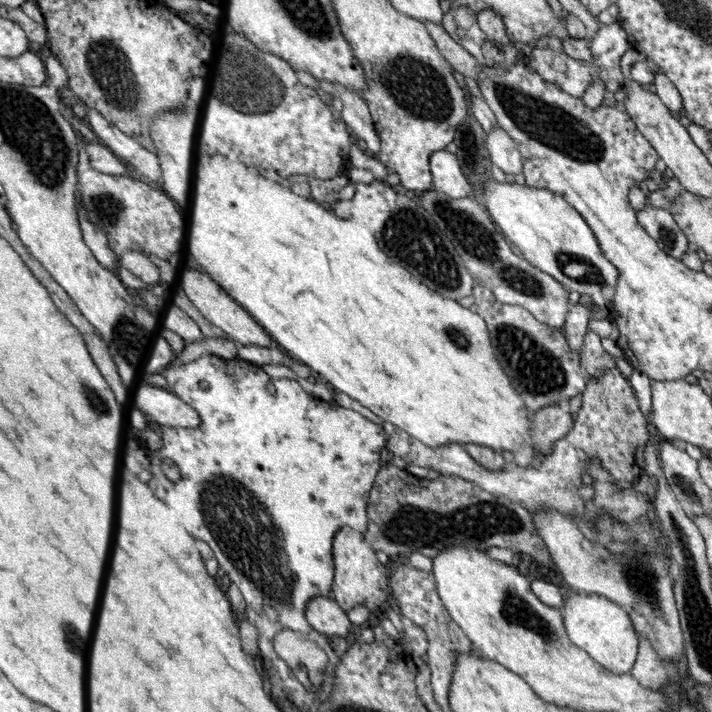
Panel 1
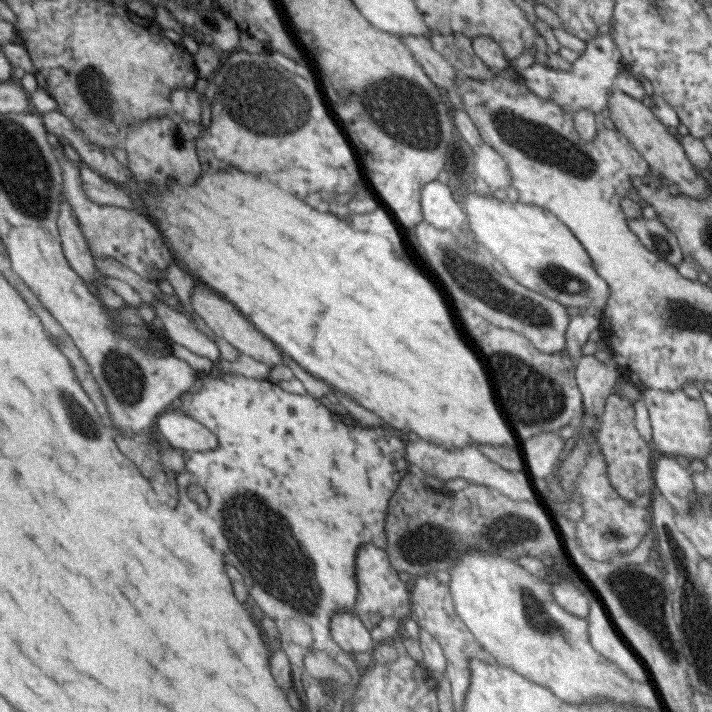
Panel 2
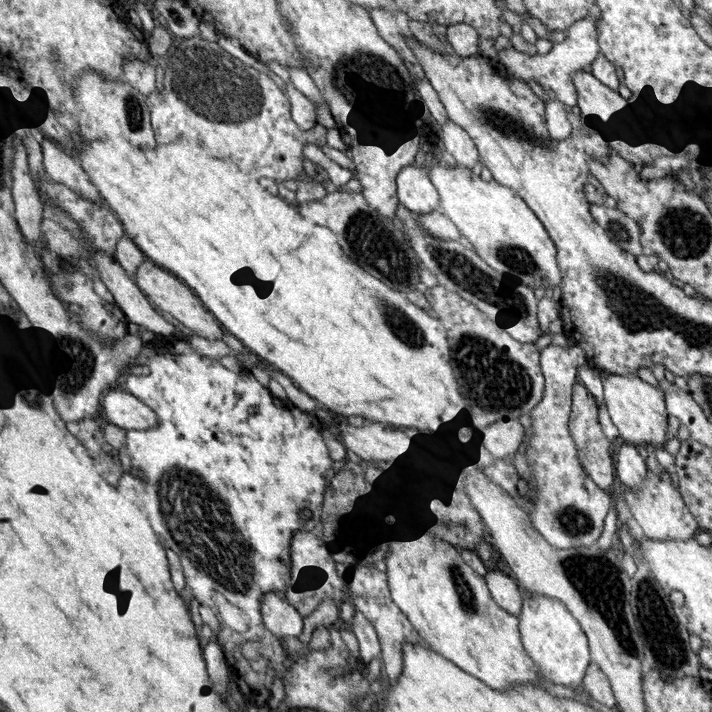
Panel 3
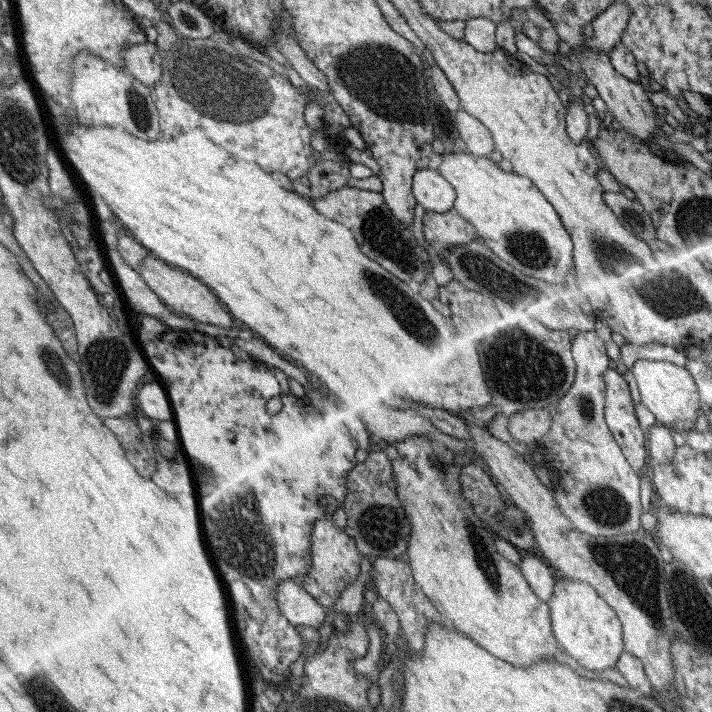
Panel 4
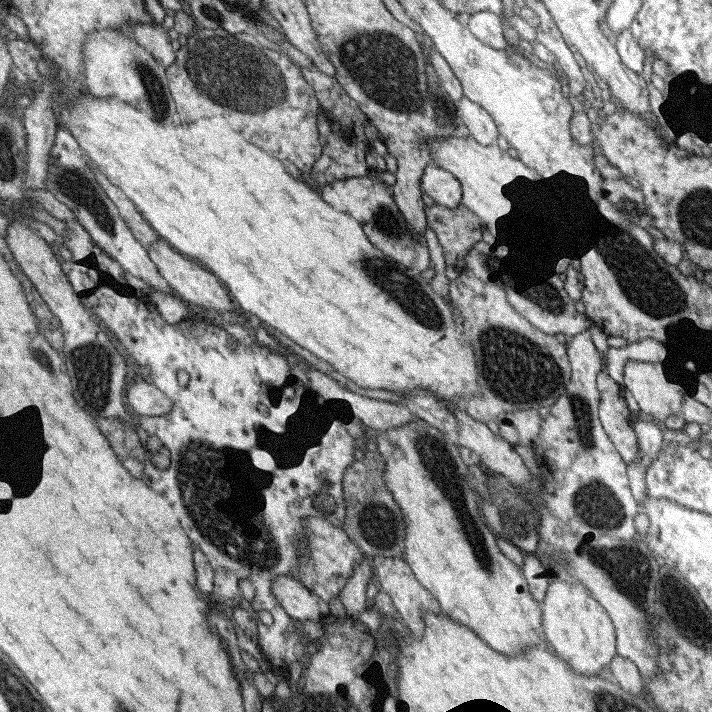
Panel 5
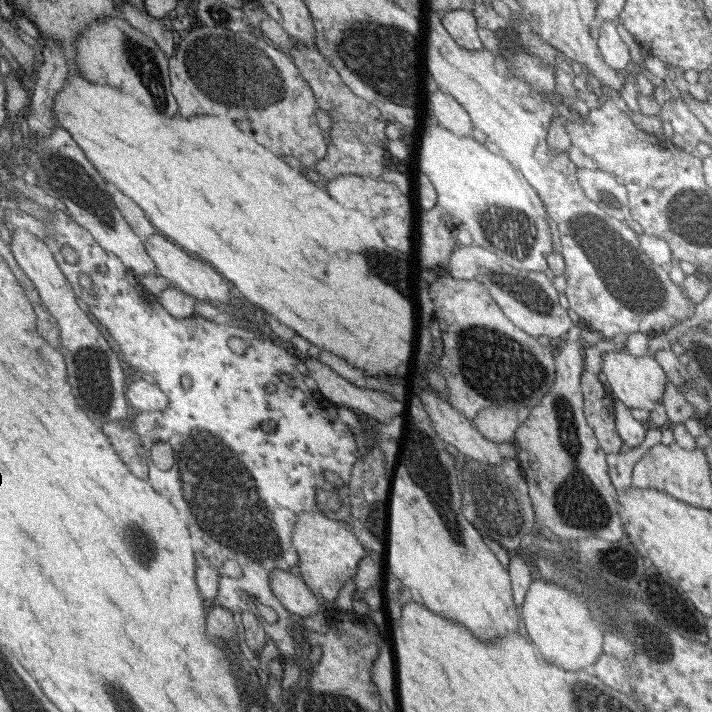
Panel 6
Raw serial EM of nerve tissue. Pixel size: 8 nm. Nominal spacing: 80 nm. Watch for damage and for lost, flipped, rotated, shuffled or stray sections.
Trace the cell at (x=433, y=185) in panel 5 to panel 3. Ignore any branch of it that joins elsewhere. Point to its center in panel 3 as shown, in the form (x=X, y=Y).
(x=416, y=191)

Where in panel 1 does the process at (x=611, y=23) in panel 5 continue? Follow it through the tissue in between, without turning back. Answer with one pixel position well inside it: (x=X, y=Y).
(x=610, y=45)

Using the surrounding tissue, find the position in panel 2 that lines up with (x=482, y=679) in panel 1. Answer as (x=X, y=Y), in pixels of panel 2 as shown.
(x=508, y=695)

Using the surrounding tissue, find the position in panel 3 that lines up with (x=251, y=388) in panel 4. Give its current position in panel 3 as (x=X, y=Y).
(x=230, y=389)

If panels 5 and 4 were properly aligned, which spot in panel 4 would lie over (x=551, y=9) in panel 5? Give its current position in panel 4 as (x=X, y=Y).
(x=542, y=14)

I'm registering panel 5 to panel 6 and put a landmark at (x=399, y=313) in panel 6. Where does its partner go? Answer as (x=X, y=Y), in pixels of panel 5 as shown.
(x=381, y=313)

